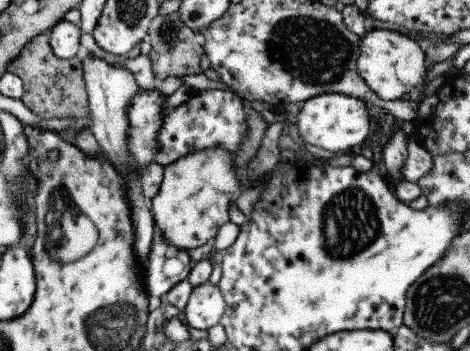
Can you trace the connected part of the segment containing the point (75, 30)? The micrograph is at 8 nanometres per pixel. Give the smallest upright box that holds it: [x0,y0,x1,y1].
[47,19,80,59]

